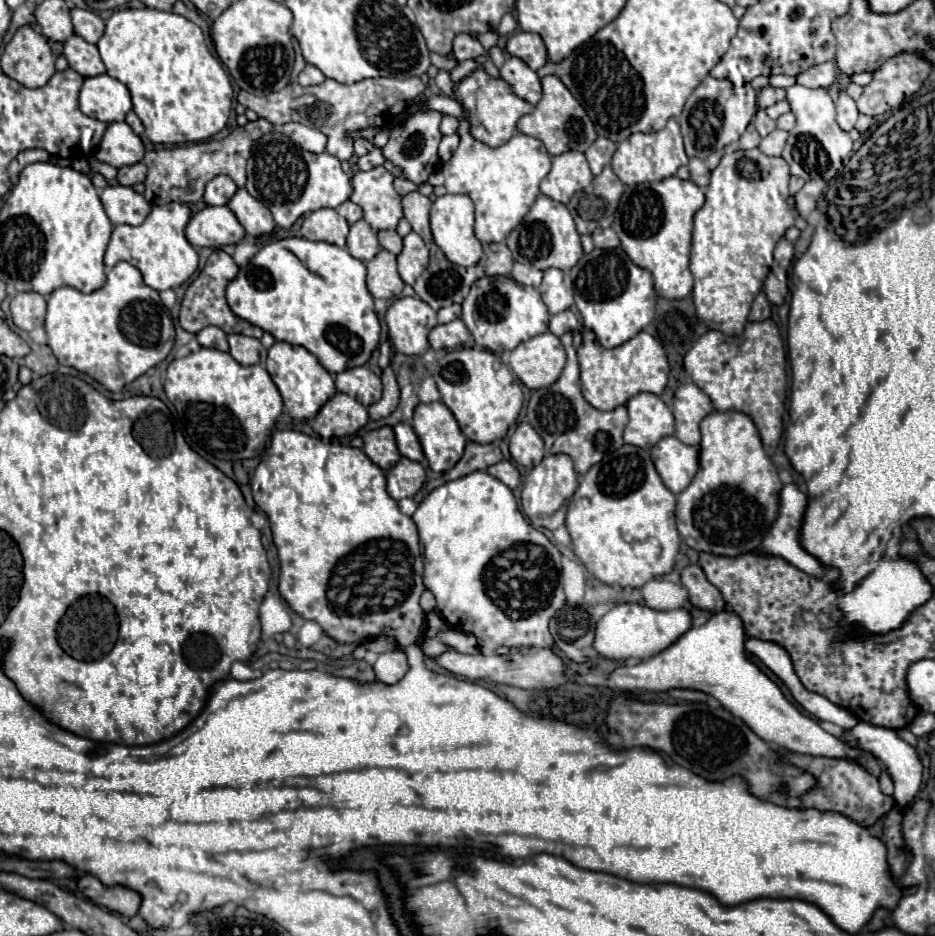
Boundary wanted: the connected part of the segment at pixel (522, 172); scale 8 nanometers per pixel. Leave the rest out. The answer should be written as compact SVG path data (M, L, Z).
M460 120L460 146L450 162L444 164L448 194L466 194L476 206L474 234L482 244L504 242L506 236L522 222L540 194L540 182L550 172L552 156L536 138L516 134L504 146L488 148L470 136L470 124Z

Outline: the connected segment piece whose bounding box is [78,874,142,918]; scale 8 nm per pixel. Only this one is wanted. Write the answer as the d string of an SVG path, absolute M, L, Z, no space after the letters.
M86 874L84 878L78 880L78 888L94 904L104 906L104 908L118 912L122 916L128 916L128 918L136 916L140 910L140 904L142 904L142 896L136 890L122 886L122 884L104 886L96 876L90 876L90 874Z

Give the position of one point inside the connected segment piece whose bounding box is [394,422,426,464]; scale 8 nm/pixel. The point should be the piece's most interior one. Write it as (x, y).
(406, 438)

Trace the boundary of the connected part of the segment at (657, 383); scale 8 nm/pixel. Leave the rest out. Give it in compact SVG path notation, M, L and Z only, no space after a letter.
M586 330L582 334L582 346L578 352L578 364L580 364L580 380L582 380L582 394L584 398L598 410L610 412L620 404L626 404L632 396L640 392L652 392L662 394L668 382L668 358L664 348L648 334L640 332L628 342L606 350L598 344L596 334L592 330Z

